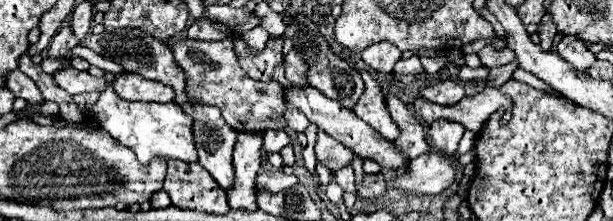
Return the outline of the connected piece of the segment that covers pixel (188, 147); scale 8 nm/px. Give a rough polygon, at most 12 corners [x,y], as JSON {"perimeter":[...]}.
{"perimeter":[[114,76],[90,115],[140,163],[198,161],[178,103],[116,97]]}

